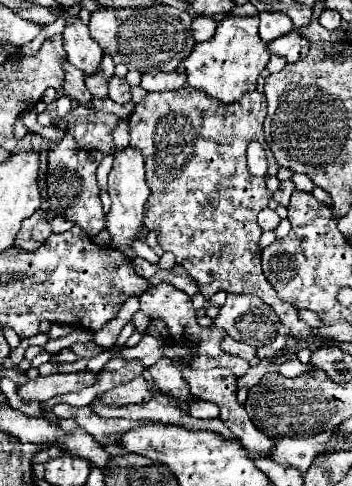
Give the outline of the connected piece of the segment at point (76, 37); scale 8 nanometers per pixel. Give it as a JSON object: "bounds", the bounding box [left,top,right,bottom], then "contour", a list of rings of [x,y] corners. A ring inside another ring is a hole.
{"bounds":[64,18,102,74],"contour":[[[68,18],[68,26],[64,30],[64,50],[68,62],[82,70],[84,74],[96,74],[102,62],[102,50],[92,40],[88,26],[78,18]]]}

